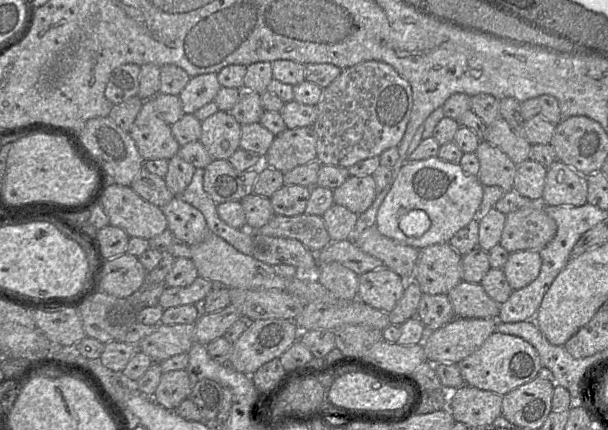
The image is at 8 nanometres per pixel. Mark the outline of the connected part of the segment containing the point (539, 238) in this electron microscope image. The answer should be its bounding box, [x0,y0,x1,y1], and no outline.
[500,204,557,253]

